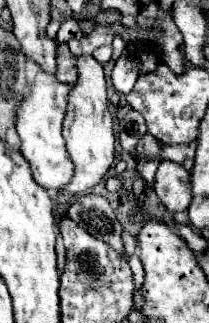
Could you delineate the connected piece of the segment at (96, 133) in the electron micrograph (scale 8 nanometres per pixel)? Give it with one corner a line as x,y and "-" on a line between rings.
79,56
77,58
77,70
79,70
79,80
71,88
69,94
69,108
67,116
63,122
63,138
67,144
67,152
75,164
75,174
67,188
59,190
55,196
57,202
57,216
65,218
67,208
71,206
71,200
75,194
87,192
89,188
97,186
107,170
111,168
115,160
115,136
113,136
113,118
109,112
109,98
107,98
107,88
105,88
105,74
103,66
93,58
93,56

